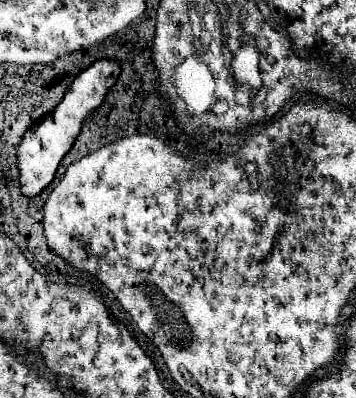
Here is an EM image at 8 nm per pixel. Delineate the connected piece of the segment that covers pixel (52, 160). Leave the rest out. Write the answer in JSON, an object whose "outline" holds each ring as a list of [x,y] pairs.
{"outline":[[[108,58],[96,60],[90,68],[86,68],[74,78],[70,90],[66,92],[64,100],[56,106],[56,110],[26,130],[16,152],[18,170],[20,170],[20,192],[24,196],[30,196],[30,198],[38,196],[54,180],[58,164],[66,156],[66,152],[72,148],[86,116],[102,104],[106,92],[114,86],[118,74],[120,74],[120,62],[108,60]]]}

